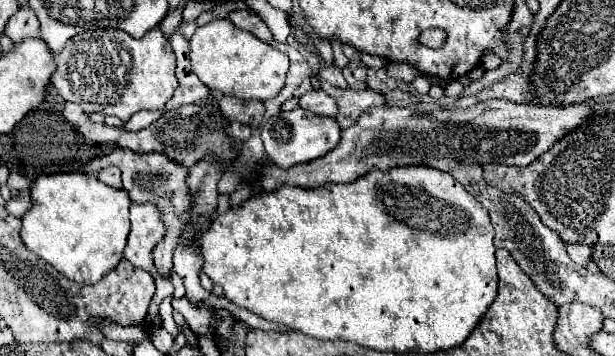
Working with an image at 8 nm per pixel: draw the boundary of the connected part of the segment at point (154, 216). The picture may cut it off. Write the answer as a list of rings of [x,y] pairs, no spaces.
[[[133,203],[133,205],[131,205],[131,233],[129,233],[127,247],[125,247],[125,253],[123,253],[123,255],[125,255],[125,259],[127,259],[129,263],[133,263],[135,267],[145,269],[145,271],[155,279],[157,291],[155,291],[155,295],[153,295],[151,307],[149,307],[149,313],[147,313],[147,323],[149,323],[151,327],[159,327],[159,325],[161,325],[159,303],[161,303],[163,297],[167,297],[167,295],[173,293],[171,281],[167,281],[167,279],[157,271],[157,267],[155,267],[155,263],[153,263],[153,257],[151,257],[151,255],[153,255],[153,249],[161,243],[161,239],[163,239],[165,233],[167,233],[167,227],[165,227],[165,223],[163,223],[163,219],[161,219],[161,211],[157,209],[157,205],[153,205],[153,203],[141,203],[141,205]]]

